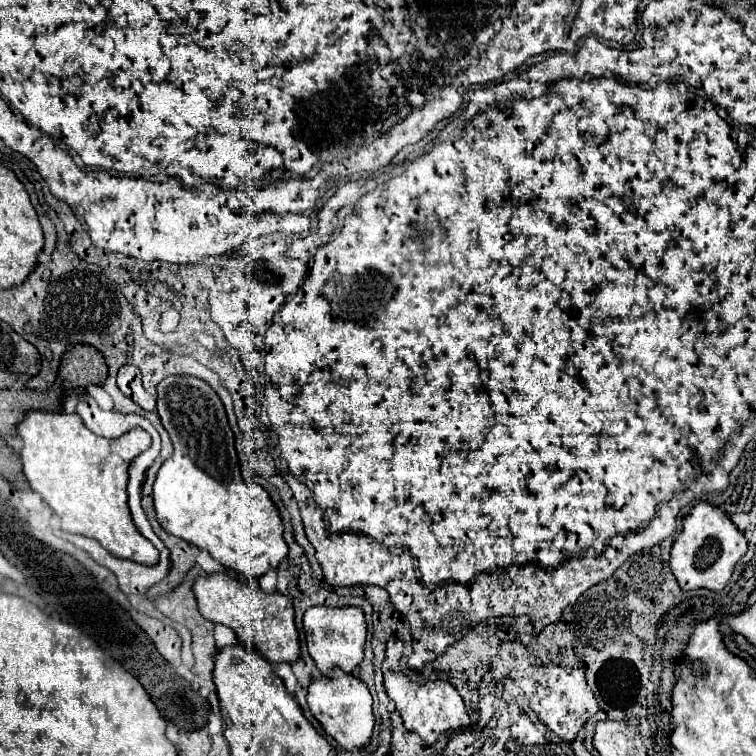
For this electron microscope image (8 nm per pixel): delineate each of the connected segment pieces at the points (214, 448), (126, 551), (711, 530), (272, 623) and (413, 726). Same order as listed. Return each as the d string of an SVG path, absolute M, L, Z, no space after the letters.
M166 376L156 392L158 416L174 444L174 454L158 470L152 490L160 526L188 544L208 550L224 568L258 580L288 554L284 526L268 492L242 476L220 396L196 376Z
M34 410L26 412L24 420L16 426L16 434L22 440L20 460L24 468L24 476L30 482L30 488L42 496L42 500L60 516L62 530L74 532L82 536L96 538L108 552L118 558L128 558L140 564L156 564L158 550L152 546L148 538L144 538L132 522L128 504L126 504L126 482L128 482L128 464L130 460L150 446L150 434L142 432L142 428L130 428L120 438L104 438L94 434L84 426L78 414L66 414L64 410L58 412L44 412Z
M700 500L690 514L682 520L684 530L672 544L670 552L670 568L682 590L710 588L720 592L732 576L734 564L746 554L748 544L744 534L734 526L730 516L722 512L718 506Z
M228 572L198 576L192 588L200 614L212 622L230 626L248 648L262 654L270 662L298 660L298 632L294 626L292 600L288 600L288 596L280 596L280 592L264 592L258 582L240 582Z
M402 640L388 642L382 672L384 672L386 694L390 696L390 700L394 700L396 710L402 716L404 728L408 728L408 732L416 732L424 740L424 744L432 746L438 740L438 736L446 734L448 730L470 726L470 716L464 708L464 702L462 702L460 694L456 692L456 688L450 682L434 680L434 682L426 682L426 684L416 684L416 682L410 682L406 678L406 674L400 668L402 648L404 648Z

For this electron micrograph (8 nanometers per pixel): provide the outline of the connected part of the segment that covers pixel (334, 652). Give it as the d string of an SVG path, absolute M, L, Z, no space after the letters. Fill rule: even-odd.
M312 606L304 614L304 634L308 652L322 674L328 674L332 666L342 668L344 672L352 672L364 658L364 642L366 642L366 618L362 608L330 608L330 606Z

